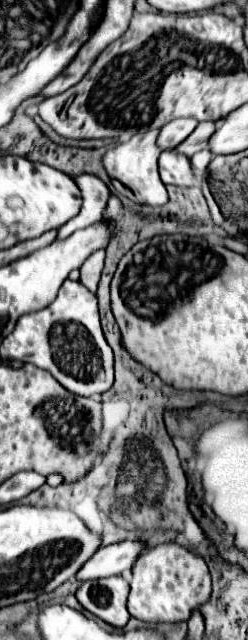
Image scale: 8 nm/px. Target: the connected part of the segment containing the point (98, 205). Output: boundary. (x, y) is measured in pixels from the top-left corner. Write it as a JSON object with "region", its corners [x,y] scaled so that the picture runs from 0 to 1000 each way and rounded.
{"region":[[[323,272],[306,278],[315,278],[315,291],[331,294],[331,313],[339,313],[331,328],[315,338],[298,338],[282,347],[266,347],[234,359],[234,372],[266,372],[290,363],[395,347],[411,341],[435,309],[444,309],[444,294],[411,278],[395,278],[379,272]]]}

